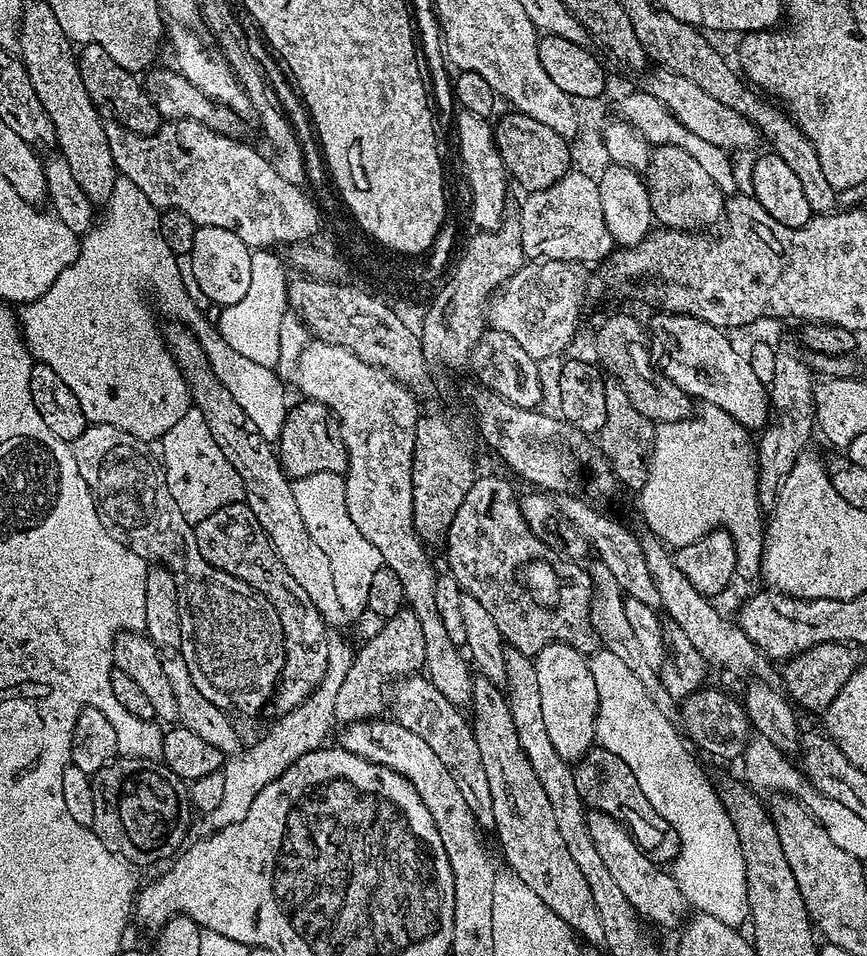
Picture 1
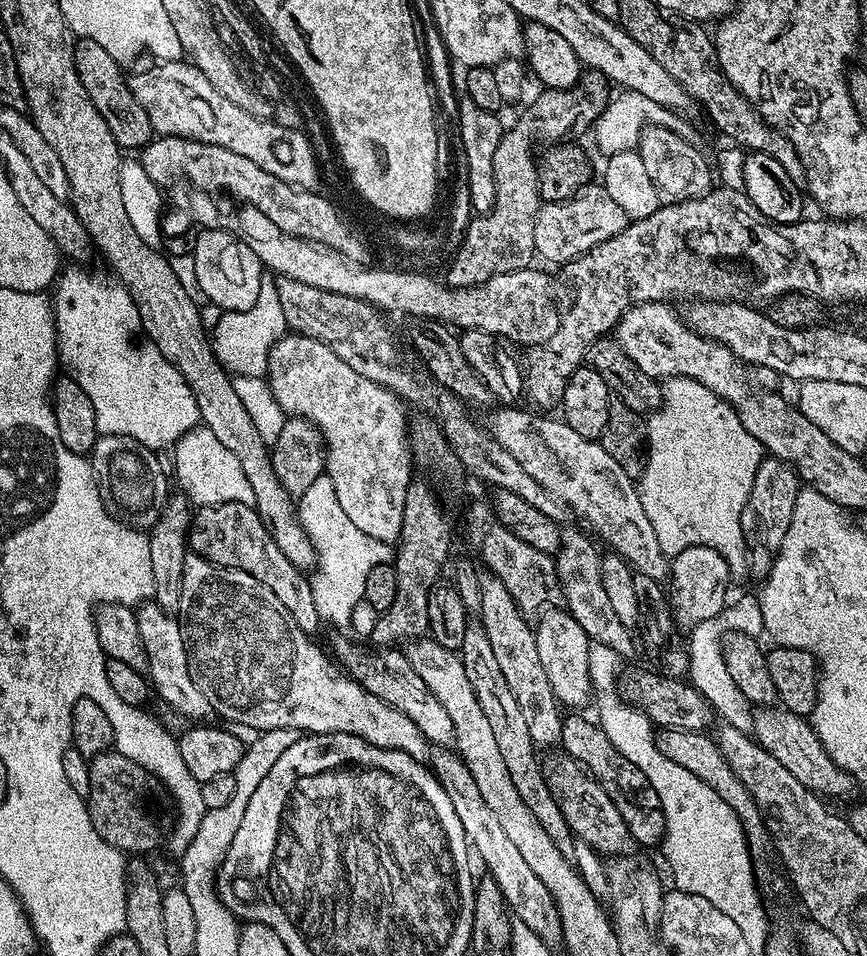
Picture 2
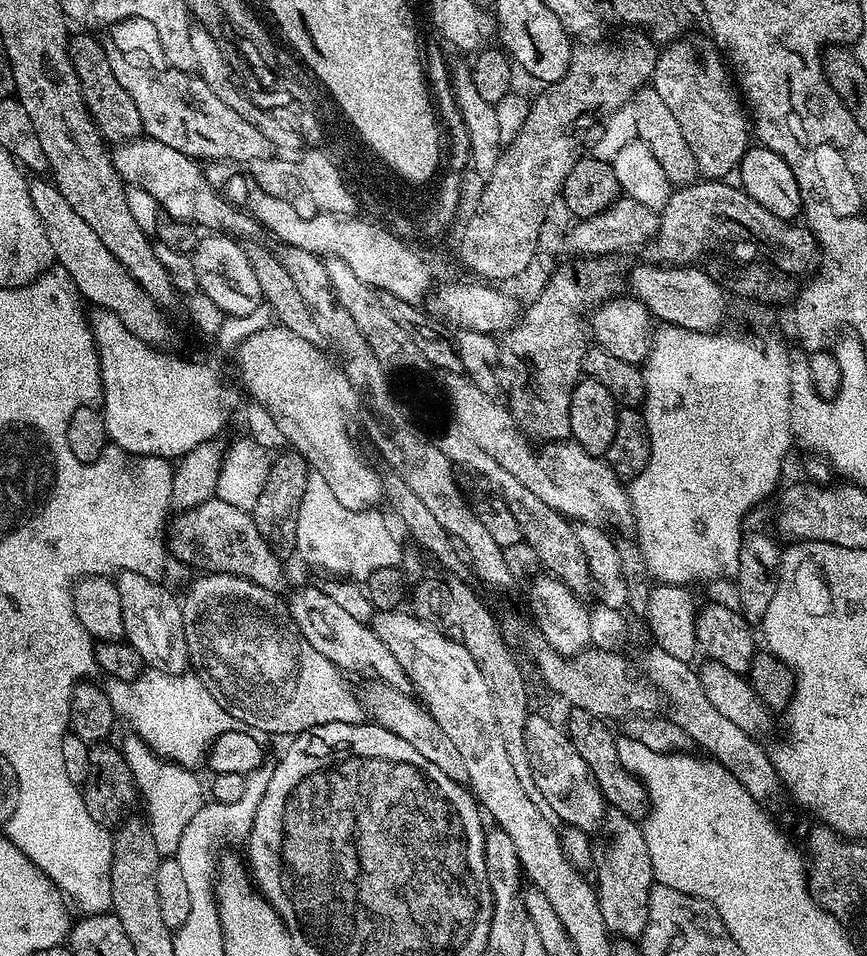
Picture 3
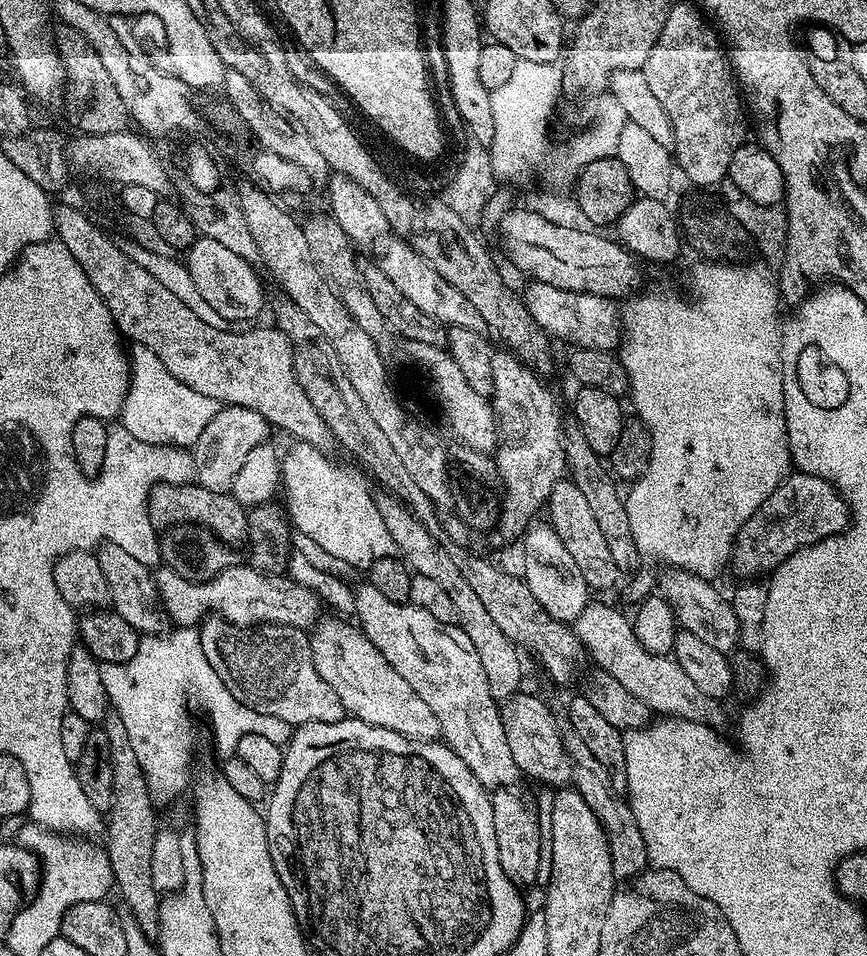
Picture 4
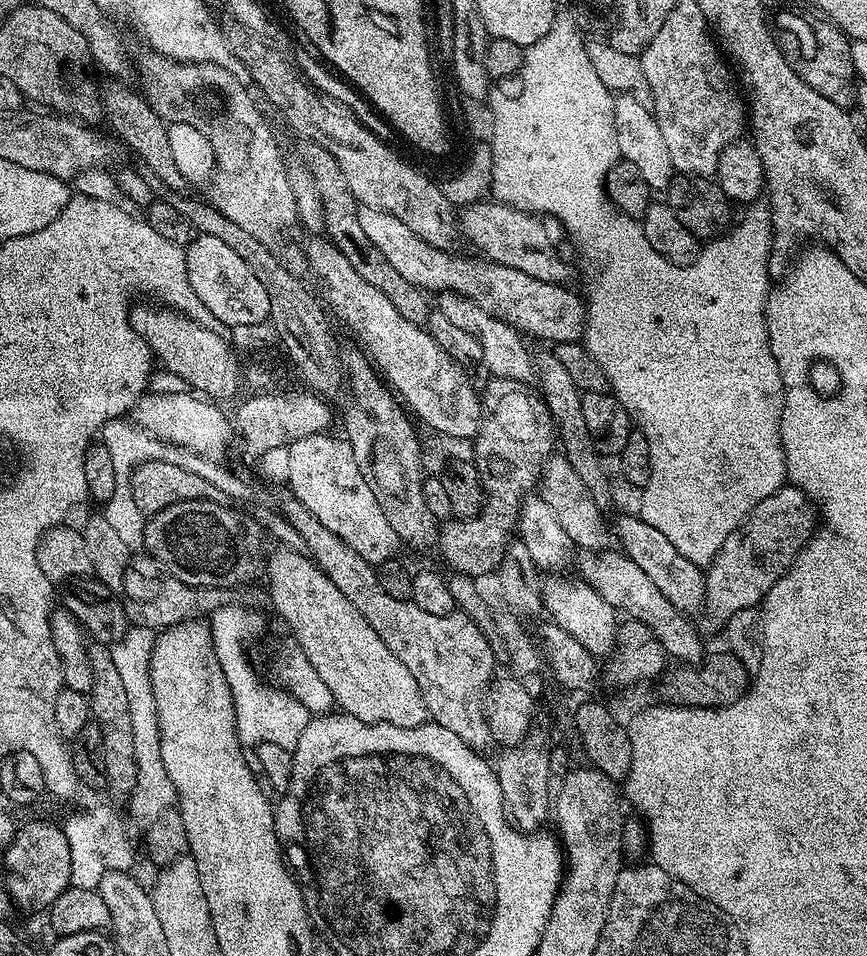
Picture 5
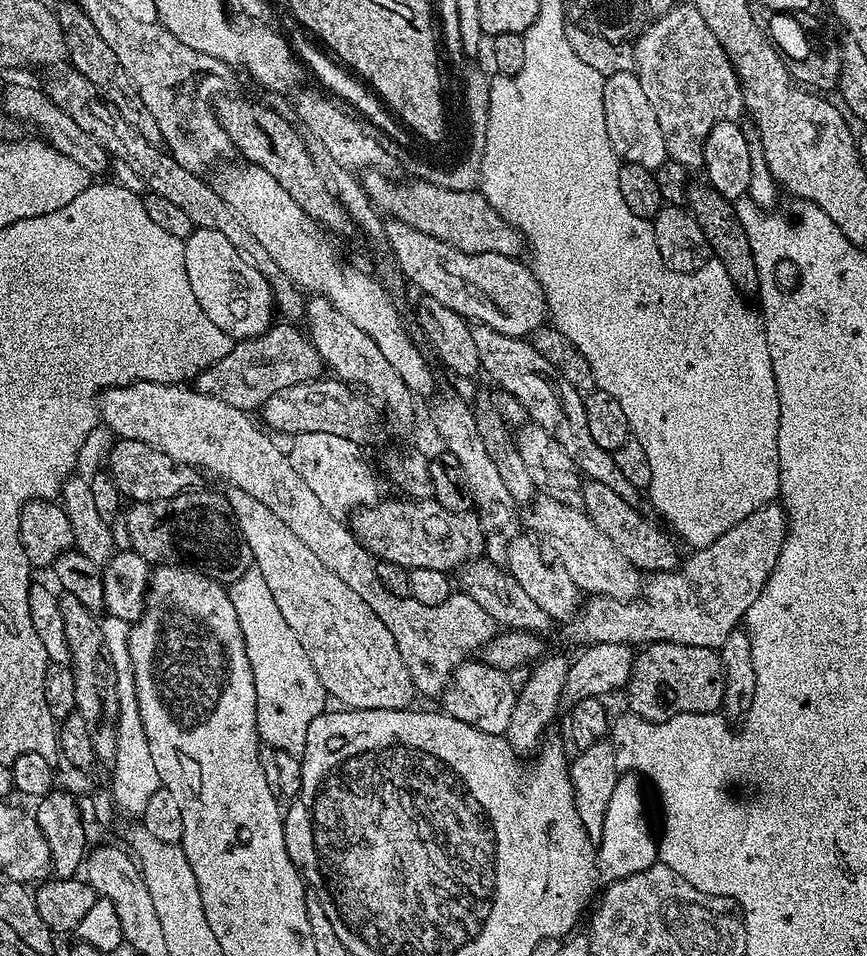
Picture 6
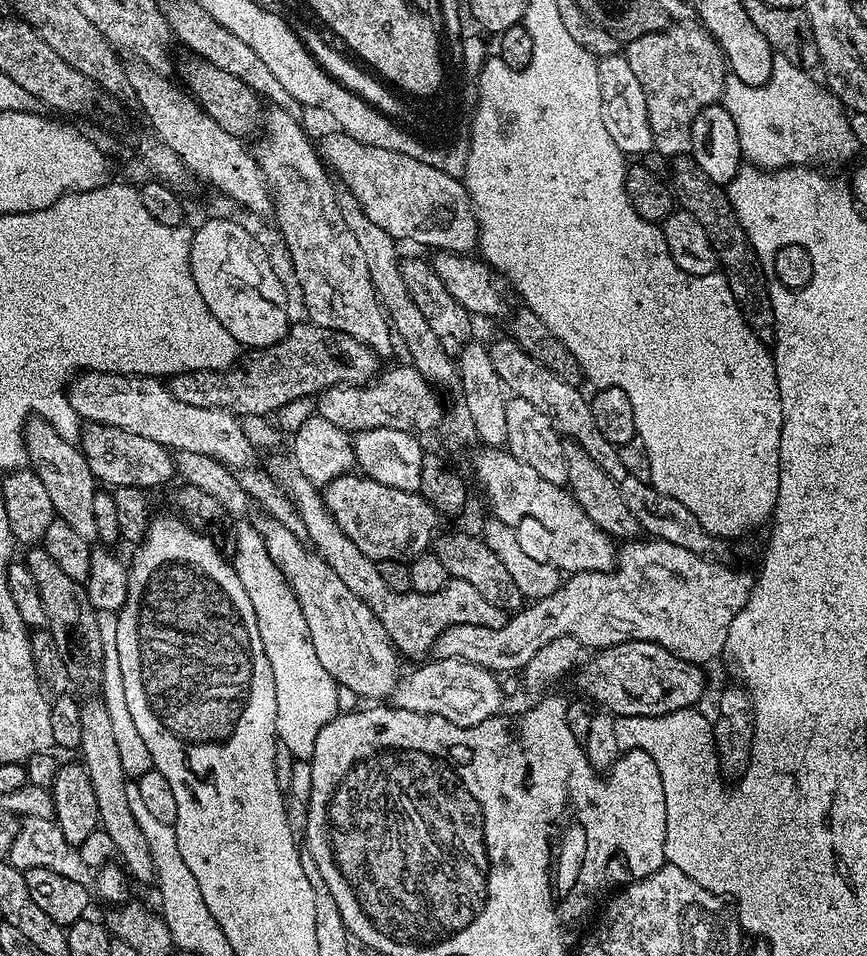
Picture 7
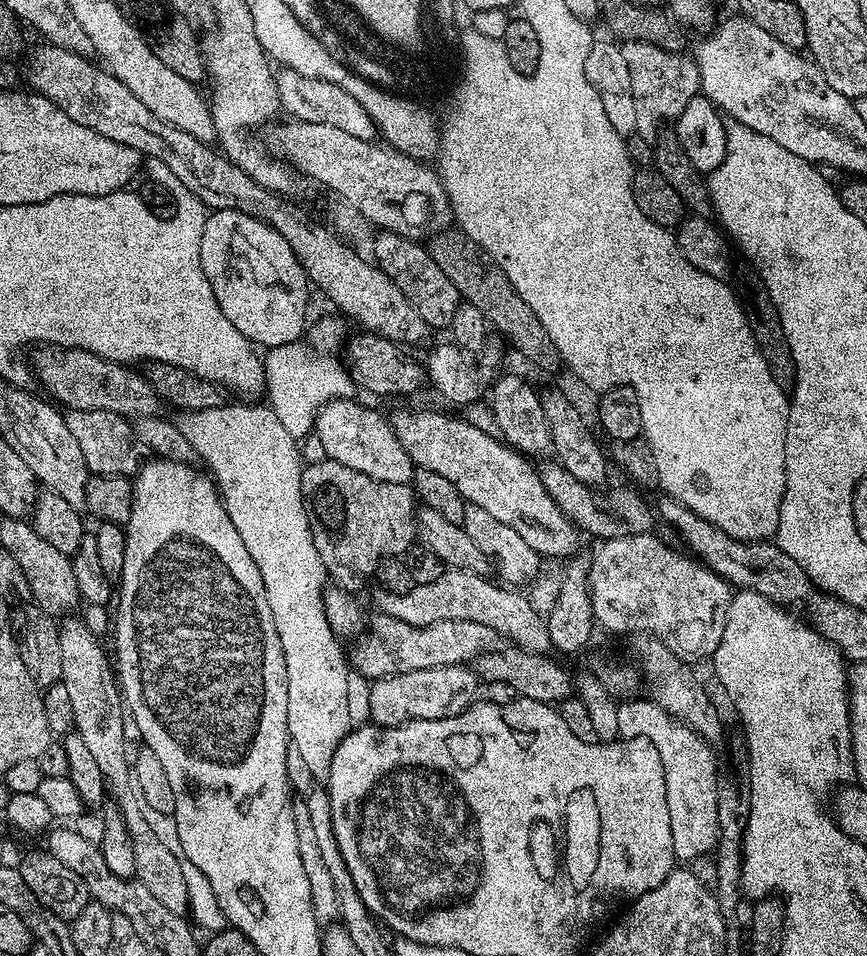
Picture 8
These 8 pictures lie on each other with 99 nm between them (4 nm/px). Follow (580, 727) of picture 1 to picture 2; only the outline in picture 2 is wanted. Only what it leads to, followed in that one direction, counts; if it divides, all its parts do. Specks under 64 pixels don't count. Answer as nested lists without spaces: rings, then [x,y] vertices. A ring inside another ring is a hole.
[[[548,610],[540,617],[541,620],[534,624],[534,631],[538,658],[546,670],[546,678],[550,678],[550,690],[557,704],[565,709],[583,709],[580,707],[592,696],[592,680],[594,680],[594,674],[588,668],[590,641],[586,630],[582,630],[582,626],[578,626],[578,622],[574,622],[574,618],[566,610]]]

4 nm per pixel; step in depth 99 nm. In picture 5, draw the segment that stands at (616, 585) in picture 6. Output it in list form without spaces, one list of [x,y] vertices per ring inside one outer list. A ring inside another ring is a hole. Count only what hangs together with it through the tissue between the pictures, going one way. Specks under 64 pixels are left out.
[[[600,550],[595,554],[581,555],[584,557],[580,560],[579,575],[584,583],[590,585],[606,602],[610,602],[610,606],[617,613],[650,626],[650,630],[654,630],[658,642],[671,659],[673,656],[676,662],[684,666],[701,663],[705,659],[706,651],[704,652],[704,644],[700,641],[695,626],[688,621],[689,617],[665,598],[662,590],[658,590],[658,586],[650,582],[650,577],[639,566],[634,566],[630,557],[619,550],[608,551]]]

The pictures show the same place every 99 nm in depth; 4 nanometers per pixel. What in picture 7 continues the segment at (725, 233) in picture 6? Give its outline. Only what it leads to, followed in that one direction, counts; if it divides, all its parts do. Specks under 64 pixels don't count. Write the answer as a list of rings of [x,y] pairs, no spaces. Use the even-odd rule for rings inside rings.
[[[679,155],[671,161],[671,164],[670,187],[675,203],[683,211],[694,214],[694,218],[698,218],[702,230],[706,230],[706,238],[710,238],[710,242],[714,246],[719,271],[723,272],[726,282],[730,286],[730,294],[734,294],[734,302],[738,302],[738,306],[744,312],[750,330],[754,330],[754,334],[762,341],[775,341],[776,327],[774,326],[772,299],[770,294],[764,291],[760,259],[746,230],[742,230],[742,222],[738,222],[738,218],[730,206],[730,198],[725,185],[714,182],[714,178],[707,176],[703,172],[702,166],[698,166],[698,162],[692,160],[691,155]]]

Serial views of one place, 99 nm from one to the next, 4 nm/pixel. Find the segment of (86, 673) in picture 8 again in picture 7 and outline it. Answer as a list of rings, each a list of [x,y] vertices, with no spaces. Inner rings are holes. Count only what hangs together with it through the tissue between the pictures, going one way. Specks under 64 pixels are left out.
[[[103,699],[84,700],[82,710],[82,742],[78,749],[79,759],[84,769],[90,774],[90,782],[94,786],[94,798],[98,798],[100,811],[100,828],[110,836],[116,847],[115,855],[119,863],[126,869],[133,881],[141,880],[151,885],[156,879],[154,858],[150,854],[150,846],[146,838],[142,838],[142,830],[138,830],[138,822],[134,822],[134,813],[130,811],[126,790],[130,777],[122,770],[122,757],[118,754],[118,741],[114,739],[114,722],[110,722],[108,707]]]

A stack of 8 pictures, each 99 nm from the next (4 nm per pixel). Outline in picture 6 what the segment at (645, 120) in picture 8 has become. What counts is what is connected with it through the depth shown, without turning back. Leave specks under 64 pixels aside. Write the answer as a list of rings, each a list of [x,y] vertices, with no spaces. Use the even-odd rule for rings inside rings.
[[[682,2],[677,3],[675,7],[669,9],[668,12],[657,15],[655,19],[647,25],[644,31],[635,37],[634,47],[636,49],[636,67],[634,69],[634,73],[641,80],[643,93],[646,94],[647,101],[650,102],[653,107],[654,114],[656,114],[660,131],[664,137],[664,144],[666,144],[668,158],[672,162],[674,160],[682,166],[699,169],[704,163],[706,134],[708,134],[710,130],[718,124],[718,122],[732,120],[737,121],[740,118],[740,112],[742,114],[745,111],[744,91],[740,89],[740,80],[736,76],[736,71],[730,62],[730,58],[726,54],[726,50],[722,50],[722,46],[718,42],[718,38],[714,38],[714,30],[710,30],[710,26],[706,26],[706,21],[702,19],[702,14],[698,14],[696,5],[692,2],[688,2],[688,4],[682,4]]]

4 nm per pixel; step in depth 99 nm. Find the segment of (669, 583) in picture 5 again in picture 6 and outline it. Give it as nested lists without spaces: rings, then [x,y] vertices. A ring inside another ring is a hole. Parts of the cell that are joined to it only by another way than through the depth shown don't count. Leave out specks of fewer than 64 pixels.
[[[585,479],[580,489],[580,499],[582,510],[588,515],[590,522],[594,522],[594,526],[598,526],[598,530],[602,530],[602,534],[606,534],[606,538],[610,538],[610,542],[614,542],[614,546],[618,546],[618,550],[622,550],[622,554],[626,554],[626,558],[630,558],[630,562],[641,573],[670,572],[677,567],[673,537],[659,523],[656,525],[654,521],[647,520],[639,512],[641,509],[637,505],[628,504],[618,498],[618,494],[610,490],[610,486],[602,486],[602,482]]]

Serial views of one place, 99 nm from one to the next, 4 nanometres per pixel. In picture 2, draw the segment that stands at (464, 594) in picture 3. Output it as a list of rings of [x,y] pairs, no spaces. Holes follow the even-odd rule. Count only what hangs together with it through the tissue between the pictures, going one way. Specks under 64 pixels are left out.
[[[478,622],[469,623],[466,639],[462,642],[458,655],[464,664],[466,678],[470,678],[470,686],[474,686],[474,694],[478,694],[478,706],[482,706],[482,714],[486,714],[486,722],[490,722],[490,731],[494,734],[494,742],[498,742],[498,754],[502,754],[502,759],[506,762],[510,779],[514,782],[519,797],[522,798],[522,802],[526,804],[539,826],[546,830],[546,834],[556,843],[557,847],[565,854],[571,853],[573,851],[572,844],[574,845],[572,831],[562,814],[562,810],[556,804],[552,791],[548,789],[548,780],[542,771],[542,760],[540,764],[539,758],[536,757],[538,755],[537,746],[530,738],[530,730],[526,730],[526,722],[522,719],[522,713],[518,711],[518,702],[514,702],[514,694],[510,694],[510,686],[506,686],[506,678],[502,678],[502,670],[498,667],[498,662],[494,659],[494,650],[490,647],[490,638],[486,638],[486,630],[481,624]]]

